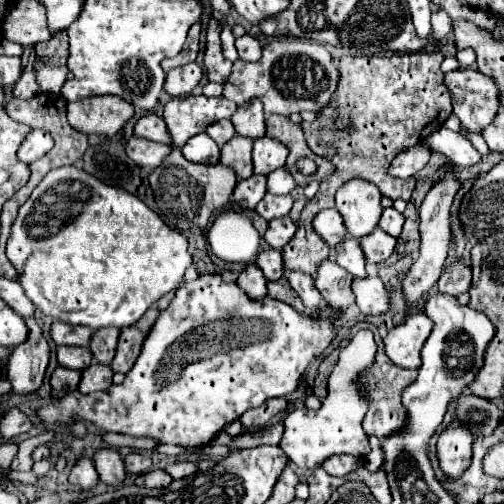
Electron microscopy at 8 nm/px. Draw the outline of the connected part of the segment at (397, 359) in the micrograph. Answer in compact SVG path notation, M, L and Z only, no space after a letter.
M425 313L409 315L401 325L393 327L383 339L387 357L403 369L419 369L419 351L431 333L431 327L433 323Z

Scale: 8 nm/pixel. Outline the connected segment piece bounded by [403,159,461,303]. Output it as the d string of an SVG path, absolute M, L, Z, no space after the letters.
M445 161L443 165L443 175L439 177L439 181L433 183L431 191L427 193L427 197L423 199L421 203L421 209L419 209L419 215L421 215L421 225L419 225L419 231L421 231L421 253L417 257L417 261L411 265L405 281L403 281L403 293L405 293L405 299L407 303L415 303L421 295L425 295L439 279L443 267L445 267L445 259L447 259L447 253L449 253L449 239L451 239L451 233L449 233L449 207L453 203L453 197L455 193L459 191L461 183L459 179L455 177L455 163L453 161Z

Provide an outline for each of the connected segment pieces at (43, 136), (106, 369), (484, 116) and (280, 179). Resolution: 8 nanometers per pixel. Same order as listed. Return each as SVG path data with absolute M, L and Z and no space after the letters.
M35 129L27 135L27 139L23 141L23 145L19 147L17 155L23 163L33 163L37 159L41 159L47 151L51 151L53 147L53 139L47 131L41 131L41 129Z
M93 363L87 369L83 369L81 373L81 383L79 383L79 391L81 393L93 393L93 391L105 391L107 387L111 387L111 367L109 365L101 365L101 363Z
M457 69L457 71L451 71L445 75L445 85L449 87L449 93L451 93L453 113L461 121L459 133L463 133L463 137L467 137L469 133L481 135L483 129L495 121L495 117L501 109L501 101L499 101L501 93L499 93L495 79L483 75L481 71L475 71L475 69Z
M279 167L279 169L271 171L267 175L267 179L269 179L267 191L273 193L273 195L285 195L285 193L291 193L295 189L295 179L285 167Z

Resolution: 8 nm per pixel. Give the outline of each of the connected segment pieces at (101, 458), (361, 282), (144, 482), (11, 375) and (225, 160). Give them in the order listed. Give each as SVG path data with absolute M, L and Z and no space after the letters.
M101 447L93 455L95 469L99 473L99 479L107 485L121 485L125 479L125 467L123 467L123 457L119 455L117 449L113 447Z
M381 277L355 279L353 293L363 315L385 315L389 311L389 291L385 289Z
M155 469L155 471L147 471L147 473L139 475L139 477L135 479L135 485L137 485L137 487L147 487L147 489L163 489L163 487L167 487L171 481L173 481L173 479L171 479L171 475L169 475L167 471Z
M27 319L27 327L27 341L13 349L7 363L7 379L13 385L11 393L17 397L31 395L41 387L49 363L49 345L41 335L41 327L35 319Z
M235 135L221 147L221 165L231 167L239 179L247 179L253 175L253 161L251 161L253 141L241 135Z

